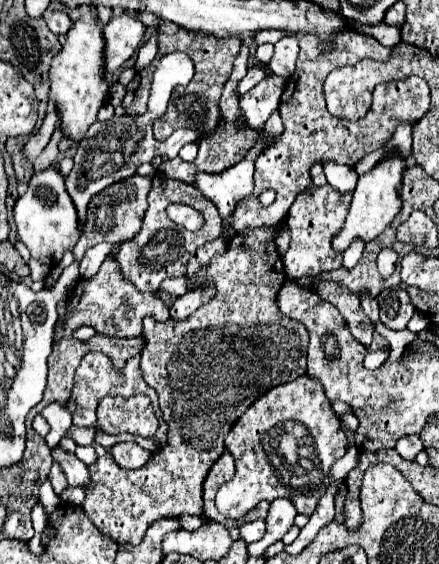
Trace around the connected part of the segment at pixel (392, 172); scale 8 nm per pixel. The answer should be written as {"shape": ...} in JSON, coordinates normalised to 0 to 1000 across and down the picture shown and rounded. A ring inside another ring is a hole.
{"shape":[[[897,270],[897,273],[884,273],[875,284],[866,284],[843,305],[834,305],[829,312],[815,316],[815,330],[802,344],[806,351],[802,351],[802,365],[797,365],[788,397],[774,408],[774,415],[765,418],[765,426],[756,426],[756,436],[770,447],[784,447],[806,422],[825,422],[834,429],[856,422],[897,390],[897,383],[916,369],[911,333],[916,333],[920,301],[925,301],[925,284]]]}

